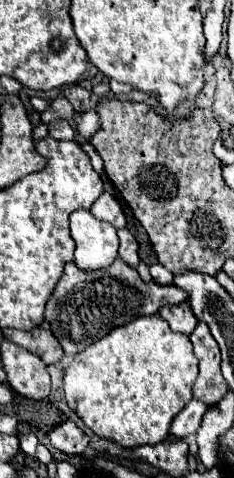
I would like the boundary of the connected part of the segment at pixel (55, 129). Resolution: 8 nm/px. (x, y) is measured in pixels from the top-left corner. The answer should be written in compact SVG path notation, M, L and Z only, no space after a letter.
M56 120L48 124L48 133L58 140L74 140L75 131L66 120Z

